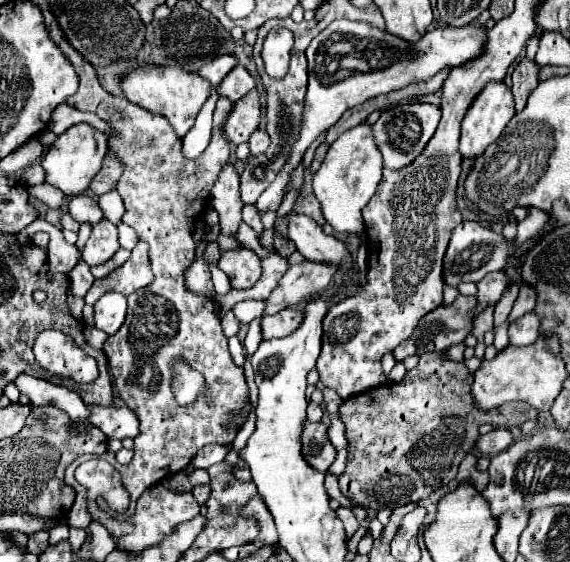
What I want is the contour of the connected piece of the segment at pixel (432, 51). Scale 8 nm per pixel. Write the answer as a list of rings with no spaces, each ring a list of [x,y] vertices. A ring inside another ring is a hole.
[[[339,18],[333,24],[329,24],[323,32],[319,32],[311,40],[305,52],[309,60],[309,90],[305,96],[301,132],[297,142],[291,146],[289,158],[281,168],[281,172],[277,174],[277,178],[257,198],[255,208],[259,216],[263,216],[269,210],[277,210],[281,206],[285,190],[291,184],[291,174],[301,164],[307,148],[323,132],[327,132],[343,116],[345,110],[355,108],[375,96],[401,90],[415,82],[429,80],[445,68],[457,68],[463,66],[465,62],[479,58],[487,42],[485,38],[487,38],[487,28],[483,28],[477,22],[471,22],[461,28],[455,26],[435,28],[415,44],[397,38],[385,30],[377,30],[369,22],[353,22]]]

